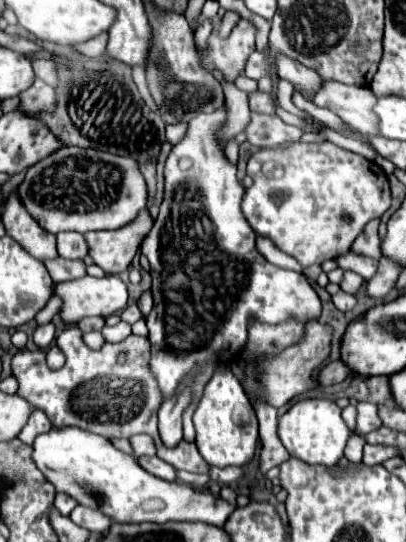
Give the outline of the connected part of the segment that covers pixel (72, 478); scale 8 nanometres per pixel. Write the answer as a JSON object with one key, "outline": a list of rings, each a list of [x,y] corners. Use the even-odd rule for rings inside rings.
{"outline":[[[52,428],[46,434],[40,434],[34,440],[34,462],[38,470],[46,476],[48,482],[56,486],[56,492],[64,492],[78,500],[78,504],[96,508],[104,512],[114,522],[204,522],[214,526],[224,526],[228,516],[236,506],[224,502],[220,496],[214,496],[210,492],[196,490],[190,484],[184,482],[166,482],[158,480],[156,476],[150,476],[134,456],[114,448],[106,438],[98,434],[90,434],[82,428]]]}

